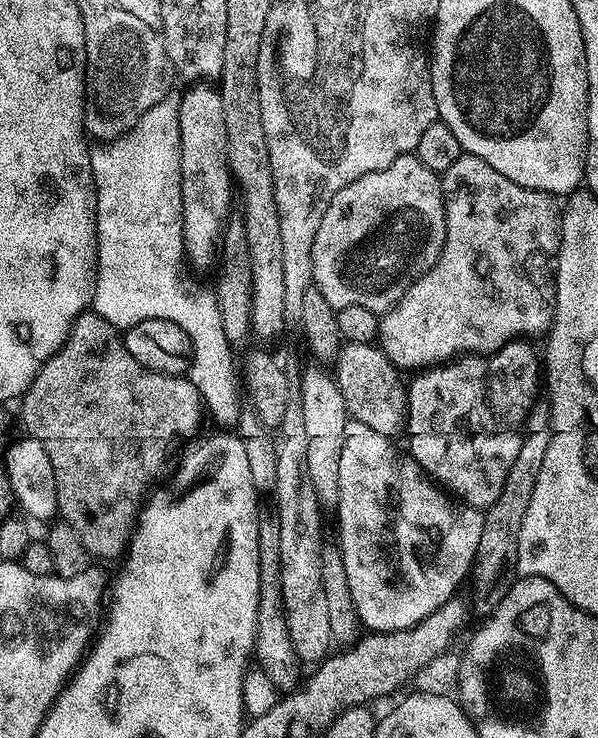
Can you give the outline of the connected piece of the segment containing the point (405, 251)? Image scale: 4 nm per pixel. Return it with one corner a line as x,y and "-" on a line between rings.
414,154
399,156
394,158
394,162
390,162
390,166
386,166
386,170
374,170
370,174
362,174
362,178
350,182
350,186
338,190
338,194
330,198
330,206
326,206
326,214
322,214
322,222
318,222
318,234
314,234
312,283
320,291
322,298
326,298
326,302
330,302
330,306
334,309
342,306
366,306
366,310
374,310
378,314
389,312
406,294
411,284
418,278
422,278
422,274
426,274
426,270
430,270
434,262
438,262
445,238
446,214
444,213
444,190
441,177
435,172
426,170
426,166
422,166
422,162
418,162

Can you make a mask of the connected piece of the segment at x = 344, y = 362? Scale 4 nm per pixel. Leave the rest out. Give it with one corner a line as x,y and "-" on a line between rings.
345,343
340,350
340,357
334,365
334,375
338,390
346,402
349,417
370,430
389,438
403,433
408,418
408,390
405,381
400,381
401,369
390,362
390,358
375,343

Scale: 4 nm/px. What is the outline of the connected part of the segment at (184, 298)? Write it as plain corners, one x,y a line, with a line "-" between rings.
175,91
166,94
166,98
162,98
162,102
158,102
154,106
150,106
150,110
146,110
142,114
142,118
138,118
138,122
129,132
122,133
121,136
107,142
100,142
91,149
92,153
92,173
94,174
94,182
96,183
96,293
92,296
91,307
101,316
106,318
106,322
110,322
110,326
127,330
138,326
138,322
146,322
147,320
169,320
178,326
182,326
182,330
186,330
186,334
192,343
192,367
190,369
190,379
192,385
198,390
200,399
204,401
207,415
212,416
212,420
217,424
217,429
232,430
240,420
242,411
242,384
238,379
238,360
232,357
233,341
226,338
226,330
222,330
222,314
216,305
216,297
211,291
208,292
187,292
184,284
180,281
180,263
185,263
184,255
184,231
182,230
182,174
180,173
180,135
178,134
178,114
180,113
180,96

